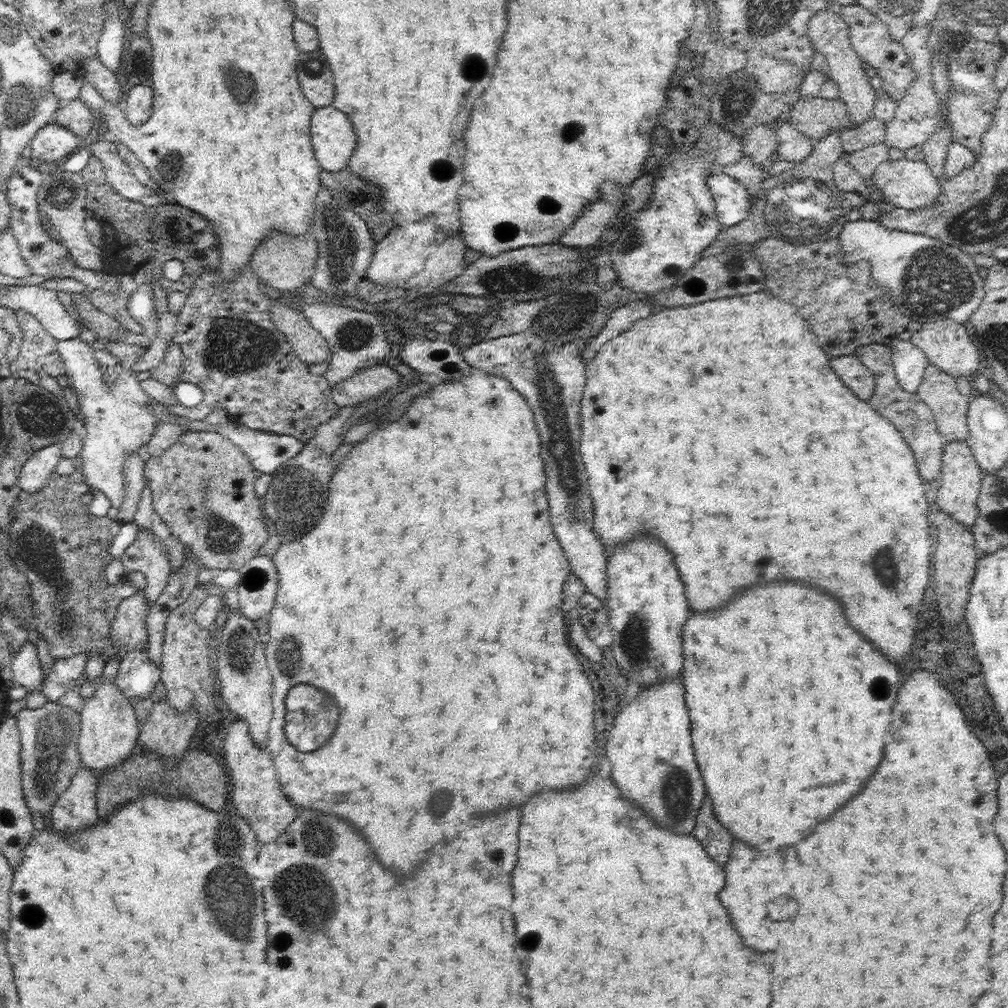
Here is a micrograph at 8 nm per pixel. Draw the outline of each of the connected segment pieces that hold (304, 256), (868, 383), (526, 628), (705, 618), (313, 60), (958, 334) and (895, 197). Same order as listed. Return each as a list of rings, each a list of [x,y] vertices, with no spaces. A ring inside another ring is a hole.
[[[272,231],[256,247],[248,265],[260,277],[262,283],[272,286],[284,295],[296,294],[305,284],[311,282],[316,268],[317,256],[317,240],[311,233],[294,237],[294,235],[288,235],[286,232]]]
[[[855,354],[831,358],[830,364],[840,380],[860,397],[860,400],[870,400],[875,389],[875,380],[870,369],[864,366]]]
[[[474,368],[470,376],[465,376],[462,380],[444,380],[444,384],[436,386],[432,392],[415,398],[412,406],[396,421],[388,421],[383,424],[381,429],[375,430],[368,439],[358,442],[356,447],[347,457],[336,464],[335,471],[329,482],[329,498],[330,504],[326,506],[324,518],[306,534],[303,534],[298,540],[279,541],[279,548],[271,553],[273,561],[278,573],[277,595],[275,596],[275,605],[271,612],[269,622],[263,630],[265,633],[265,658],[268,669],[272,676],[273,690],[271,700],[273,702],[273,716],[269,727],[269,742],[266,746],[272,762],[277,768],[280,777],[280,785],[284,787],[284,795],[288,797],[298,810],[298,808],[314,808],[320,812],[334,812],[340,818],[352,820],[350,824],[354,824],[362,836],[372,844],[374,852],[378,854],[380,862],[392,870],[394,874],[404,874],[410,876],[428,856],[428,850],[436,844],[444,844],[448,840],[448,836],[456,836],[458,834],[458,824],[464,820],[470,820],[474,814],[486,814],[486,812],[496,812],[500,808],[512,808],[512,806],[520,806],[524,804],[528,798],[532,798],[536,792],[542,790],[572,790],[574,786],[578,786],[582,780],[588,778],[588,774],[592,772],[594,766],[594,748],[596,748],[596,738],[594,738],[594,691],[588,677],[582,672],[580,662],[576,660],[574,652],[570,650],[568,642],[566,642],[566,626],[564,626],[564,616],[562,616],[562,588],[567,581],[568,573],[571,571],[570,563],[565,557],[563,548],[552,532],[551,520],[549,519],[549,500],[547,499],[545,489],[545,472],[544,463],[541,457],[541,438],[535,423],[535,418],[526,399],[511,385],[503,376],[497,374],[488,374],[479,368]],[[296,684],[312,684],[316,688],[322,688],[324,692],[328,692],[338,710],[340,710],[340,720],[338,720],[338,728],[336,734],[330,738],[330,742],[318,750],[312,752],[300,752],[295,746],[292,746],[288,739],[285,738],[284,726],[286,726],[286,707],[285,701],[288,692]]]
[[[800,582],[756,584],[742,590],[736,598],[732,598],[724,608],[716,612],[692,614],[683,628],[683,646],[682,684],[686,688],[686,706],[692,722],[692,746],[696,752],[696,762],[702,772],[706,792],[712,798],[716,818],[730,830],[734,838],[744,840],[762,852],[772,848],[786,848],[794,842],[800,842],[816,830],[816,824],[828,820],[832,812],[854,798],[868,782],[868,778],[876,772],[882,760],[884,734],[890,728],[892,704],[898,692],[898,668],[894,664],[888,664],[888,660],[874,648],[872,642],[866,642],[860,632],[850,628],[844,610],[830,594]]]
[[[320,48],[301,52],[296,61],[296,72],[304,96],[315,109],[333,104],[334,73]]]
[[[951,319],[922,325],[922,328],[913,334],[911,341],[928,357],[929,364],[935,364],[936,368],[956,379],[960,376],[972,378],[983,361],[978,339],[973,336],[970,327]]]
[[[906,158],[896,161],[886,161],[880,163],[873,175],[874,185],[884,196],[884,201],[910,212],[915,209],[924,209],[928,205],[936,202],[940,197],[939,182],[932,175],[929,166],[924,160],[909,160]]]

